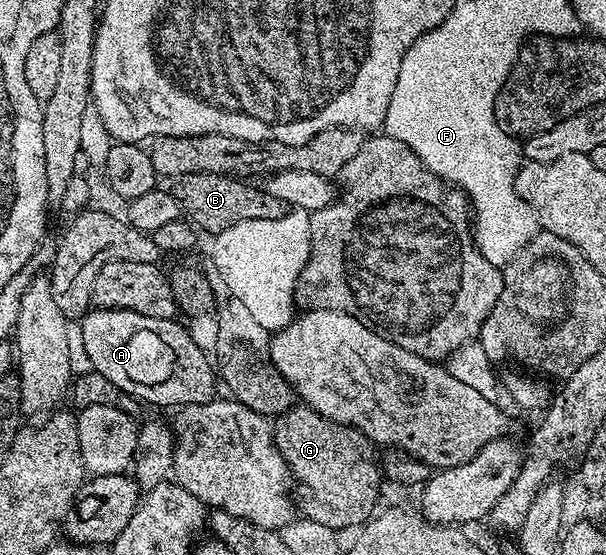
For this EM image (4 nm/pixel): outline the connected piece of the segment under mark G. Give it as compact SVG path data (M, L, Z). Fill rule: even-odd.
M293 405L290 410L275 416L272 436L278 453L282 453L294 480L294 503L303 518L329 526L340 533L343 532L343 527L356 529L373 517L377 510L376 502L380 499L382 467L378 462L378 455L376 459L377 448L357 427L346 427L333 419L327 419L313 407Z

